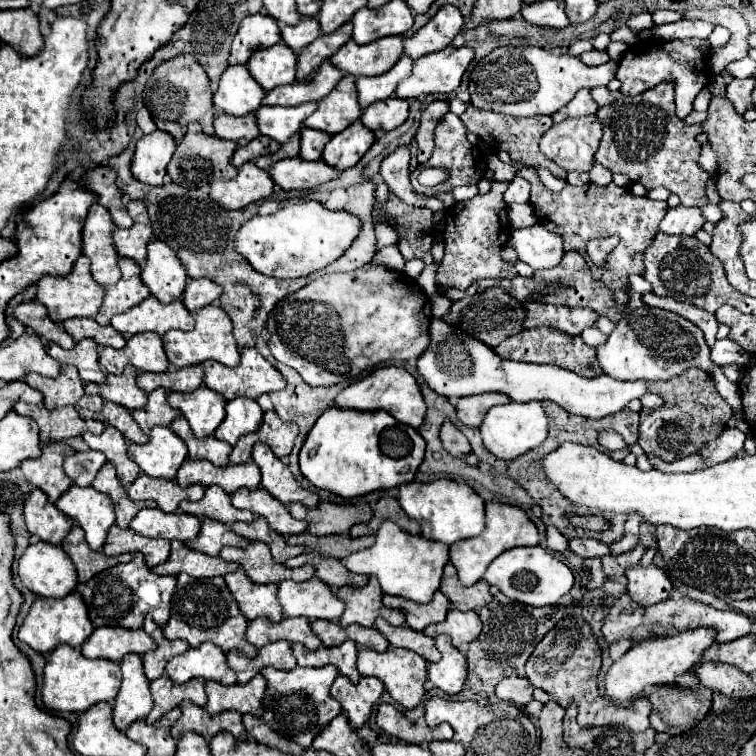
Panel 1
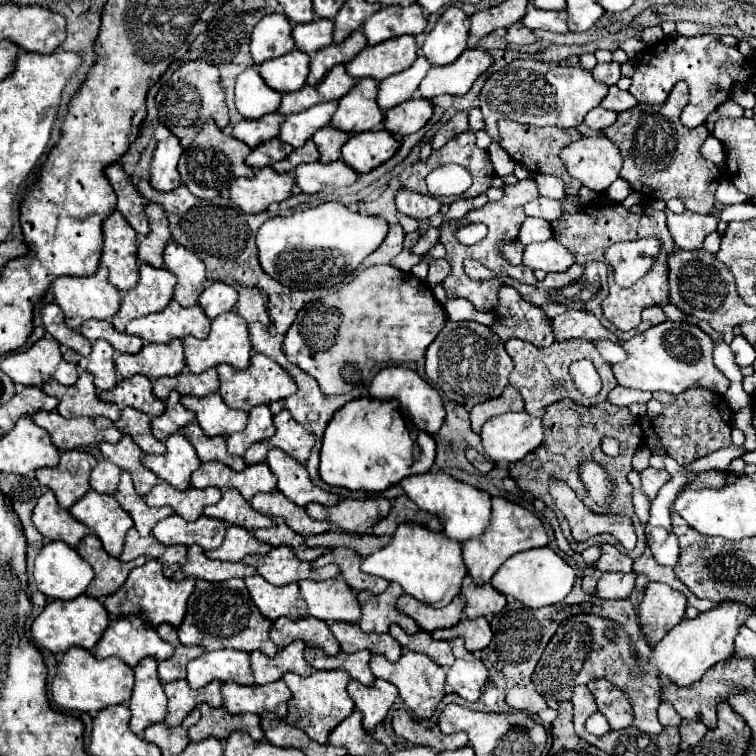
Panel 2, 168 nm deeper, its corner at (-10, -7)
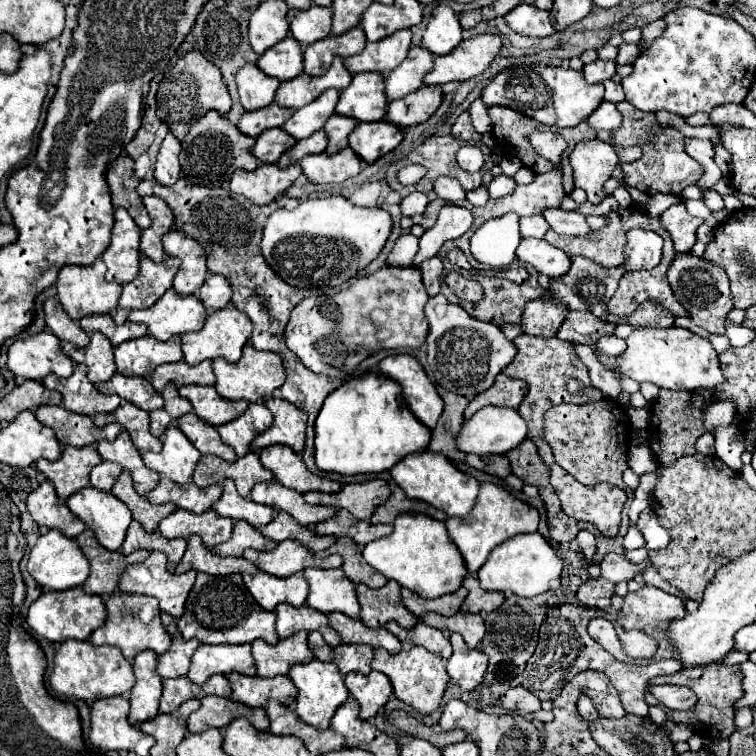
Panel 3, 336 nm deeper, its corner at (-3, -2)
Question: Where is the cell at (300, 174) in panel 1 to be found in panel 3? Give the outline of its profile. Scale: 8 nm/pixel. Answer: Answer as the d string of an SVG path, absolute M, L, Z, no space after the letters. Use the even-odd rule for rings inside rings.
M341 150L335 156L327 154L311 154L299 160L303 174L313 184L327 184L327 182L343 182L351 176L361 172L361 160L349 150Z

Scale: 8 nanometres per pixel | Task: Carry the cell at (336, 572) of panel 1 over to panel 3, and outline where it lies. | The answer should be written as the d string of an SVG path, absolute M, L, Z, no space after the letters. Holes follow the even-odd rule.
M339 538L331 548L323 550L321 554L323 554L323 558L329 556L329 554L339 554L343 558L343 572L345 572L345 576L351 582L355 582L355 584L363 582L369 588L381 588L387 582L387 578L381 572L373 570L365 562L361 546L355 544L351 538Z

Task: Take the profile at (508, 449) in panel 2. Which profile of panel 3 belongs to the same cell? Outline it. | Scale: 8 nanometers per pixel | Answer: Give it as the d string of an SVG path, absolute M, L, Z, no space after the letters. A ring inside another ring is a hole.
M487 406L479 412L475 412L473 418L465 420L461 434L457 438L457 448L467 452L467 454L505 454L513 448L517 448L525 438L527 438L527 424L519 416L515 408L497 408L497 406Z

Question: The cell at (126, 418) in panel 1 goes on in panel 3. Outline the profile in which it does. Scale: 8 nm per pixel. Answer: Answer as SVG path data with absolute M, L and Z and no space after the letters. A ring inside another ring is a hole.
M125 402L121 404L115 412L111 414L103 414L103 424L109 424L109 422L117 422L121 424L133 444L139 448L139 452L159 452L161 450L161 442L149 432L149 414L137 406L133 406L131 402Z

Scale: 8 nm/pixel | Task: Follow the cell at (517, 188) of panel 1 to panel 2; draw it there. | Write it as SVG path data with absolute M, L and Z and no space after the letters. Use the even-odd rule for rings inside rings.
M538 197L534 201L530 201L526 207L524 207L526 215L532 215L532 217L542 217L546 221L556 221L562 217L562 205L558 201L552 201L552 199L546 199L546 197Z

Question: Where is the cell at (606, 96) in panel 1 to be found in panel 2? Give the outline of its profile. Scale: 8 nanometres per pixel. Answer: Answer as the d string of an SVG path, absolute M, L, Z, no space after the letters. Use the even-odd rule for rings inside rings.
M616 85L608 89L608 95L606 99L602 101L602 107L604 109L612 109L612 111L628 111L632 107L636 107L638 101L628 93L628 91L620 91Z

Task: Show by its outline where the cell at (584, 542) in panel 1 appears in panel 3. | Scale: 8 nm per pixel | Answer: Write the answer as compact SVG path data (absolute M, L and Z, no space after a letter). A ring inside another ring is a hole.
M613 552L605 554L599 566L601 566L601 576L607 578L607 580L611 580L613 584L617 584L621 580L635 578L635 574L643 568L643 564L639 564L639 566L637 564L631 564L625 556L613 554Z

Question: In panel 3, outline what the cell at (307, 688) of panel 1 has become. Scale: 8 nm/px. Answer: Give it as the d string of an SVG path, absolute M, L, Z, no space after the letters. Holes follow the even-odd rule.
M311 660L309 664L295 664L289 674L287 674L295 688L297 688L297 698L295 698L295 714L307 722L309 726L317 728L317 730L327 730L329 722L335 714L335 710L349 698L347 688L343 686L343 676L339 674L339 668L331 662L319 662L319 660Z

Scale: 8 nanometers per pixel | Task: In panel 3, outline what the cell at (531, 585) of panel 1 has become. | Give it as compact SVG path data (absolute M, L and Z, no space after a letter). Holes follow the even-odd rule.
M523 534L513 536L511 540L503 542L495 552L491 552L487 564L477 572L479 582L485 590L509 590L523 598L533 598L537 594L543 594L551 588L553 580L559 580L563 570L563 560L555 554L555 550L549 546L549 542L539 534Z

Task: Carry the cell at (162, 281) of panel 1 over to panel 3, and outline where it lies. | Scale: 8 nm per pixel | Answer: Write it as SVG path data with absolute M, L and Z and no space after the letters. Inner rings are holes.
M171 230L163 236L163 248L167 256L181 260L179 272L173 280L175 292L179 292L181 296L195 294L205 282L205 274L207 274L203 248L195 240L183 236L177 230Z

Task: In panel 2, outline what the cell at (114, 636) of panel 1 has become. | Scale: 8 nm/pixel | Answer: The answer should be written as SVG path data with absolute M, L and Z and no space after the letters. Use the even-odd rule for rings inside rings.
M130 615L110 621L102 639L92 649L92 655L98 659L120 657L126 665L136 667L144 657L154 657L158 661L170 659L174 647L166 643L142 615Z

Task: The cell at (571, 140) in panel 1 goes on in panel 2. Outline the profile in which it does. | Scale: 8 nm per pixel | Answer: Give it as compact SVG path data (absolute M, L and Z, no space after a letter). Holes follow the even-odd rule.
M582 137L580 141L574 141L568 147L564 147L560 153L560 159L564 161L568 173L574 179L578 179L584 187L596 193L604 193L618 179L622 169L620 149L608 137Z

